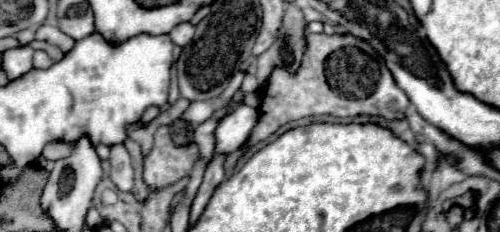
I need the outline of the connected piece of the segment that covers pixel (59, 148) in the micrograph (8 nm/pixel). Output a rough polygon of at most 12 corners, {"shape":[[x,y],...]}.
{"shape":[[51,141],[43,149],[43,157],[51,161],[69,155],[71,145]]}

